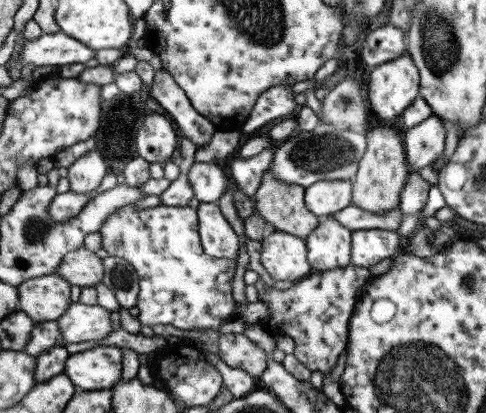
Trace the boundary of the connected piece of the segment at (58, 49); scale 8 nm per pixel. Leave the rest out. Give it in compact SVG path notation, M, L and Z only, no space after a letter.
M64 32L39 36L34 41L26 41L18 63L20 66L33 65L73 65L87 63L95 58L96 51L66 35Z

